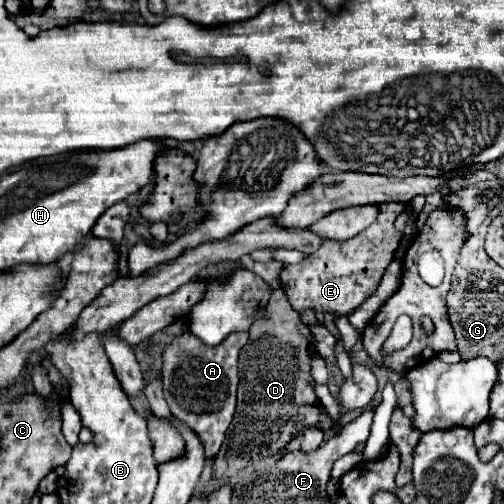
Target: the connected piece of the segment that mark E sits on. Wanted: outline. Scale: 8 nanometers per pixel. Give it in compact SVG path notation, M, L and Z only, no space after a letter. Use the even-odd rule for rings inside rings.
M399 202L383 204L377 220L365 232L349 238L347 244L326 240L307 260L285 266L281 270L281 288L285 290L293 310L299 316L303 316L305 310L311 310L313 314L349 316L359 304L363 304L377 290L379 280L399 246L401 234L395 230L393 222L403 208L405 206Z

